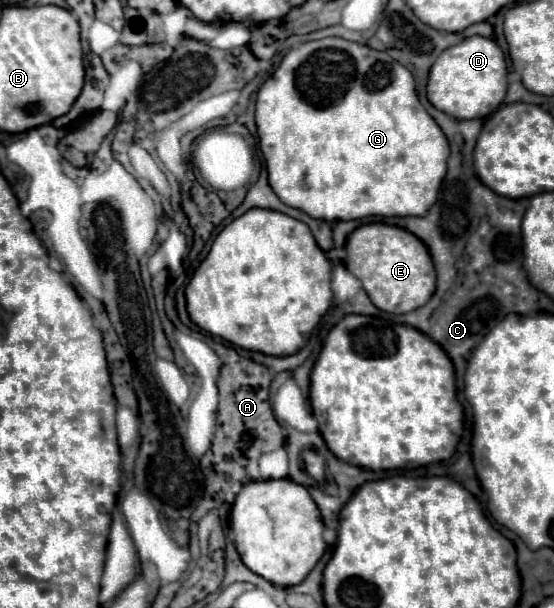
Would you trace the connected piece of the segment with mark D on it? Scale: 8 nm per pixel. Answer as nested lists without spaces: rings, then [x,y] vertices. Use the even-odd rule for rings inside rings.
[[[474,35],[440,53],[438,61],[430,69],[428,87],[426,87],[428,101],[436,109],[456,119],[488,117],[504,101],[506,85],[508,85],[506,75],[508,75],[508,69],[506,69],[504,53],[496,45],[496,41]]]

